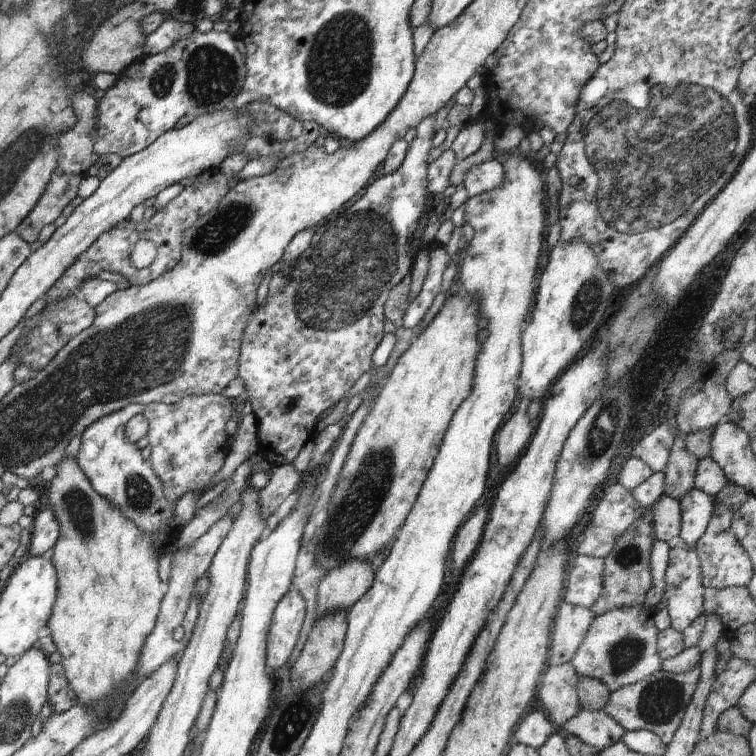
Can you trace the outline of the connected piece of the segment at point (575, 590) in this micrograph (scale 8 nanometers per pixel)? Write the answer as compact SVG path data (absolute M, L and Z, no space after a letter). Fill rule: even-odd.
M579 554L568 574L562 600L574 606L592 608L600 598L603 576L604 559Z

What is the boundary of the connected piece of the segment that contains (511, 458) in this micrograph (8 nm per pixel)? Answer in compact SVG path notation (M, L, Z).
M514 412L498 432L498 443L496 446L496 458L500 466L510 466L517 462L524 454L527 445L530 444L535 432L535 422L528 418L527 412Z

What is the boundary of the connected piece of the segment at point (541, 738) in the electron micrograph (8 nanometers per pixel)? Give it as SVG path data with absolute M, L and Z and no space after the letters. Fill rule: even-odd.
M534 711L517 724L513 732L513 742L537 749L557 730L556 724L542 712Z

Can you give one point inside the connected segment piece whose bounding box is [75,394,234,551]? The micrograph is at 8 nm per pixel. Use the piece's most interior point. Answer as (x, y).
(188, 443)

